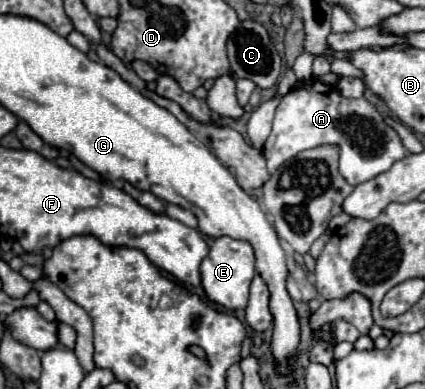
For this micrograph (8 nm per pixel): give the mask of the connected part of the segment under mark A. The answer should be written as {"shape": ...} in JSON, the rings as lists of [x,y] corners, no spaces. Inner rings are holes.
{"shape":[[[310,79],[295,85],[285,97],[281,97],[271,135],[263,147],[269,173],[275,173],[281,163],[287,161],[287,153],[301,153],[319,145],[339,147],[339,173],[353,187],[385,173],[395,161],[407,155],[399,135],[391,125],[385,123],[379,109],[365,97],[347,99],[332,85]]]}

